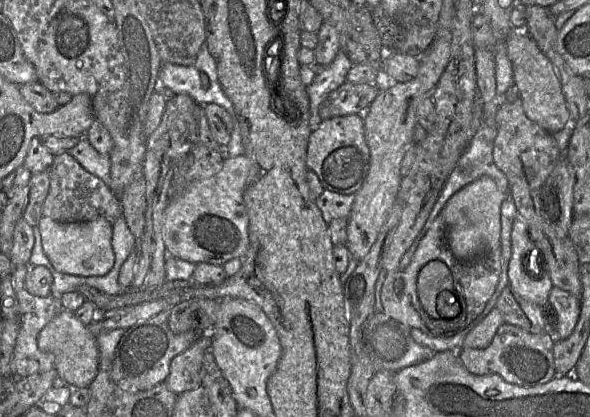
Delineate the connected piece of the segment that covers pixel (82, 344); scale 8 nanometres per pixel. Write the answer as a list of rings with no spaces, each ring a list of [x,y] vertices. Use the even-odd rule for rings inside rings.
[[[63,310],[39,332],[37,346],[42,352],[54,355],[54,369],[58,379],[71,388],[88,388],[99,369],[99,352],[96,337],[74,313]]]

